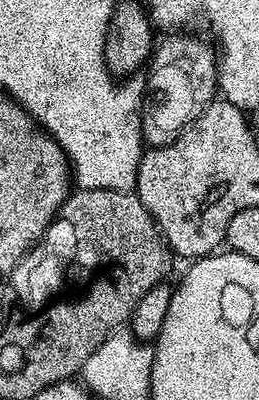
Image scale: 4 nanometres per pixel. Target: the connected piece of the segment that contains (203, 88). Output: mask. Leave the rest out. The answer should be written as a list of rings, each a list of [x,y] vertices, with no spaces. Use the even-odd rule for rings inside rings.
[[[174,33],[153,48],[148,63],[148,87],[162,99],[149,100],[142,116],[142,137],[151,148],[163,147],[182,135],[185,127],[214,102],[218,91],[218,61],[213,46],[193,39],[190,33]]]

